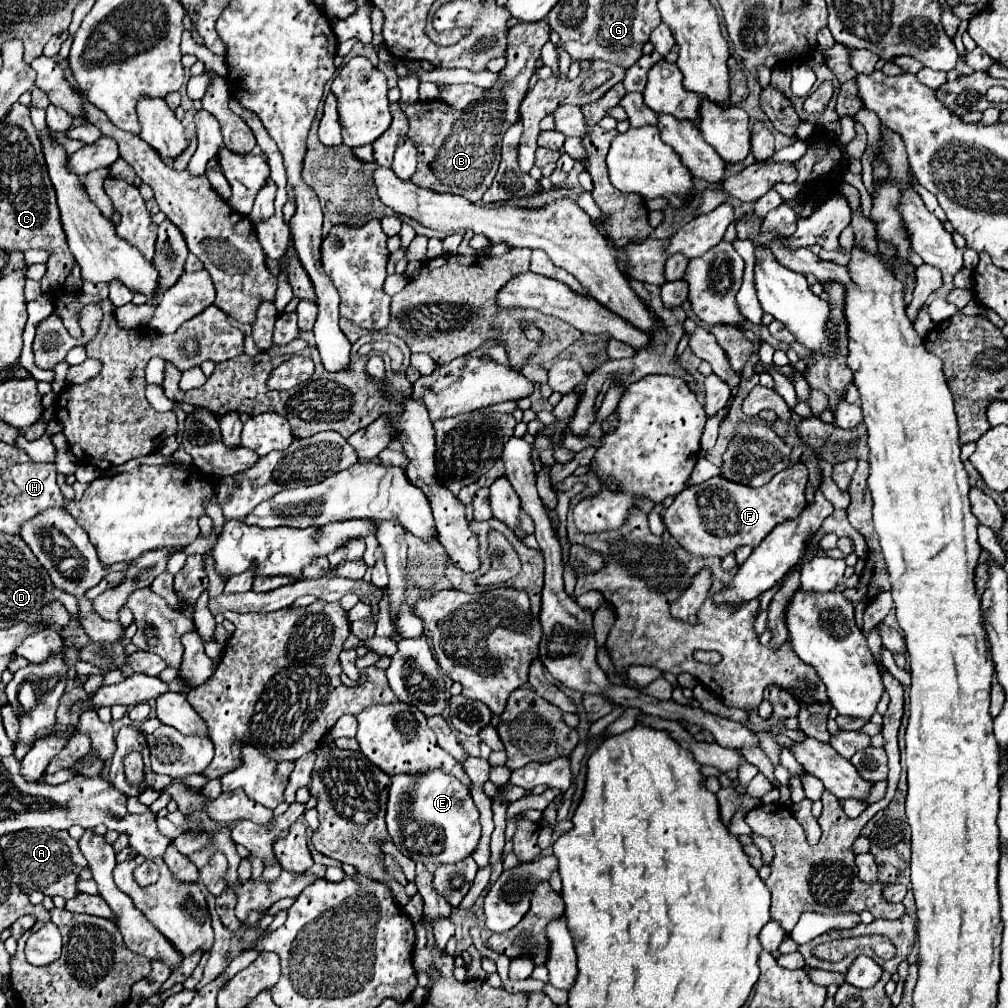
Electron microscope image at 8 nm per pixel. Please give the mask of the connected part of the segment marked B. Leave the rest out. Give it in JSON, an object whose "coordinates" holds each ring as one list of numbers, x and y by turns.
{"coordinates":[[545,19,539,23,519,21,515,27,511,27,507,67,501,71,501,81,493,89,487,89,485,99,481,99,477,105,459,111,451,109,451,105,439,99,427,103,417,101,411,105,403,103,403,111,409,117,411,139,415,139,419,147,419,163,411,181,423,187,431,187,433,191,463,195,471,203,477,203,483,197,483,191,491,185,499,165,503,131,507,131,507,127,519,119,519,105,535,71,535,59,539,57,541,47,549,41,549,35,551,27]]}

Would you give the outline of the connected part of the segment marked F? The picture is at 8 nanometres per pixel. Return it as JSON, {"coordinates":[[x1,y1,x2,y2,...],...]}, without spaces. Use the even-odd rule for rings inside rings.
{"coordinates":[[803,463,783,469,767,485,755,489,733,483,725,477,713,477,705,485,689,485,667,507,663,521,671,537,691,555,723,557,739,545,757,547,775,525,787,517,799,515,805,507,805,487,809,471]]}

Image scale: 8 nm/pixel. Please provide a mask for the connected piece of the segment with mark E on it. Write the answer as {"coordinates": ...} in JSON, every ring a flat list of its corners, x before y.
{"coordinates":[[431,771,427,775,395,775,391,781,387,831,405,857,423,865,441,865,463,861,475,851,481,839,479,811,459,779]]}

